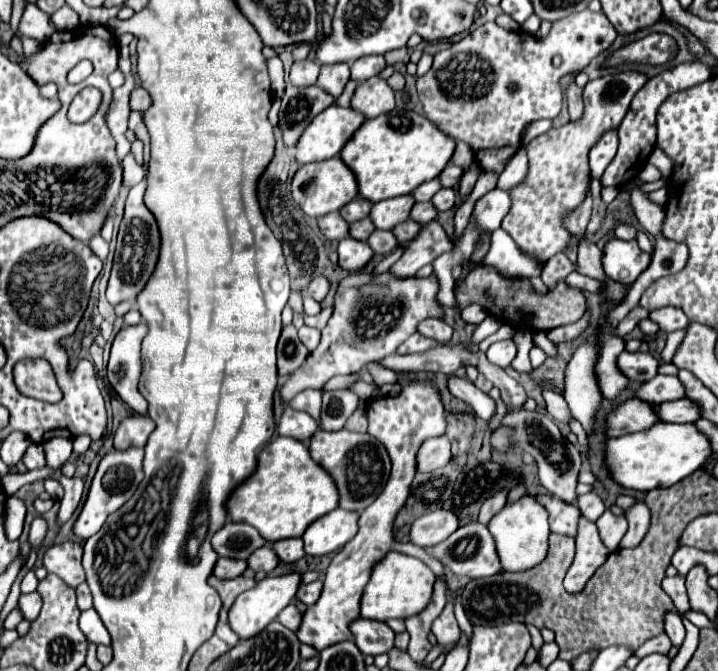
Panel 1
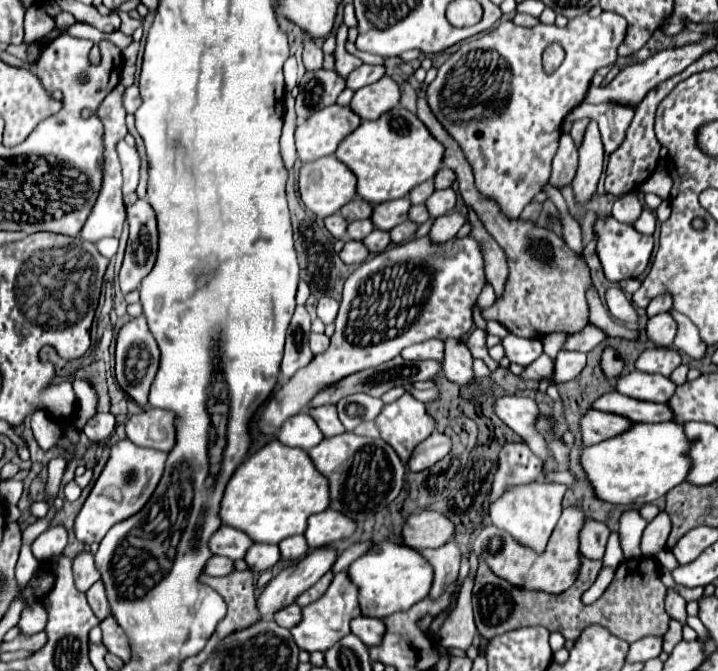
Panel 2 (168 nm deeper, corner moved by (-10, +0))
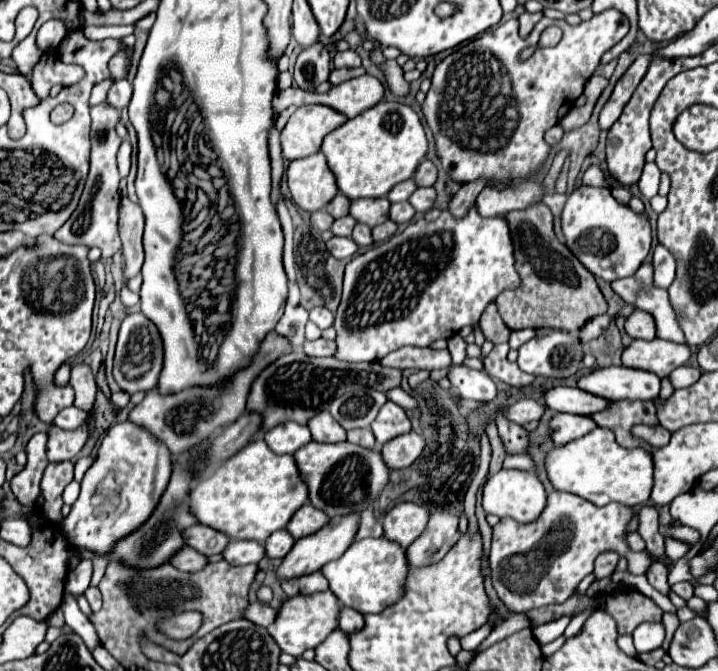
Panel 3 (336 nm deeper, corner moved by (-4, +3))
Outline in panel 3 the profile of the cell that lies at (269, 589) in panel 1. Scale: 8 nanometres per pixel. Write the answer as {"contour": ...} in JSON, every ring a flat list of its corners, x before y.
{"contour":[[337,515,337,519,329,519,329,523,323,527,323,531,315,531,313,535,307,535,307,537,301,537,299,541,295,541,293,549,289,551,289,555,283,557,283,563,277,571,279,579,293,579,293,577,315,573,325,563,341,557,345,553,345,549,353,543,357,529,359,529,359,515]]}

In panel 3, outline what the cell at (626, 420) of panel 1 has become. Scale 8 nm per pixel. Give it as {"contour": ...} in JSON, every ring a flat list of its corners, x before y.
{"contour":[[557,413,549,421,551,439,555,445,565,445,569,441,575,441,589,431,593,431,597,425,585,417,585,415,571,415,571,413]]}

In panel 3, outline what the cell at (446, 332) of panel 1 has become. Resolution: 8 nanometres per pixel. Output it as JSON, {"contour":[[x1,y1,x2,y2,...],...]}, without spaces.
{"contour":[[451,365,447,377,451,379,453,391,457,391,463,399,493,401,497,397,497,387,485,371,467,369,463,365]]}

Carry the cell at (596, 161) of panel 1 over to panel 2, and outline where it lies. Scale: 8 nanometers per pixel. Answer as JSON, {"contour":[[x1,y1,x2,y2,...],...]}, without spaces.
{"contour":[[585,101,575,107,571,114,568,114,564,122,574,122,585,117,597,120,605,154,611,156,627,136,627,126,633,120,633,108,627,106,615,106,615,104,592,105]]}

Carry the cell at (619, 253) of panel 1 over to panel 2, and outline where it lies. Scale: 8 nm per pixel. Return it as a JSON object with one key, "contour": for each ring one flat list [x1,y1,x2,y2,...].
{"contour":[[613,218,597,220,595,232,597,232,597,254,607,280,619,282,625,278,637,278,647,268,653,252,653,236,643,236,633,226,621,224]]}

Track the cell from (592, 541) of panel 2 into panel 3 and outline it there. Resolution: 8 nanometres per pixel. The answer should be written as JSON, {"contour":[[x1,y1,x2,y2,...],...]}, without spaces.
{"contour":[[601,553,601,555,597,557,597,561,595,561,595,571,593,571,595,577,597,577,597,579,609,577,609,575,615,571,617,563,619,563,619,555,617,555,617,553]]}

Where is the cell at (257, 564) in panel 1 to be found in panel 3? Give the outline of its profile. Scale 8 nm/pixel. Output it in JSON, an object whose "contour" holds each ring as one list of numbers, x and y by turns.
{"contour":[[231,541,221,555,229,565,249,565,259,563,265,557,265,549,257,541]]}

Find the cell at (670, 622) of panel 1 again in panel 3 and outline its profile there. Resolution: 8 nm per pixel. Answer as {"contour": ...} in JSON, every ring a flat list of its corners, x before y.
{"contour":[[651,563,649,571,647,571,645,575,647,575,649,583,651,583,657,591,661,591,661,593,667,595,667,591,669,591,669,585,667,585,667,567,665,567,663,563]]}

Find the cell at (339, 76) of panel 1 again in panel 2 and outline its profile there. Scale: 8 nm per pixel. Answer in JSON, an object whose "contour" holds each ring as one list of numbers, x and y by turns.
{"contour":[[339,24,339,28,337,28,337,48,335,48,335,72,343,78,347,78,355,68,359,68,363,64,357,56,353,56,345,50,345,40,347,40,347,26]]}

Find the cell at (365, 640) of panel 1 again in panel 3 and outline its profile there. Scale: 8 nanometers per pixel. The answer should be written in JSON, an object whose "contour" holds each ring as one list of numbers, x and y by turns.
{"contour":[[341,607,339,611,339,629,343,629,345,633,355,633,355,631,361,631,365,621,363,621,363,615,349,609,349,607]]}

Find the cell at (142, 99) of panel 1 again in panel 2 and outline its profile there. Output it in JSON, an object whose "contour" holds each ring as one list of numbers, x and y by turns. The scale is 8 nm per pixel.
{"contour":[[133,84,133,86,129,86,127,90,125,90,125,96,123,96,123,106,125,106,125,110,129,112,129,114,135,114,135,110,137,110,137,106,141,104,141,94,139,94,139,86,137,84]]}

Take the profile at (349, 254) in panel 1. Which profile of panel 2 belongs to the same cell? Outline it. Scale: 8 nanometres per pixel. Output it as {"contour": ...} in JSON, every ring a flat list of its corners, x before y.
{"contour":[[349,240,349,242,345,242,345,246,343,246,343,250,339,252,339,256,341,256,341,260,343,260,345,264,355,264,355,266,359,266,359,264,363,264,363,262,367,260,369,250,363,246,363,242]]}

